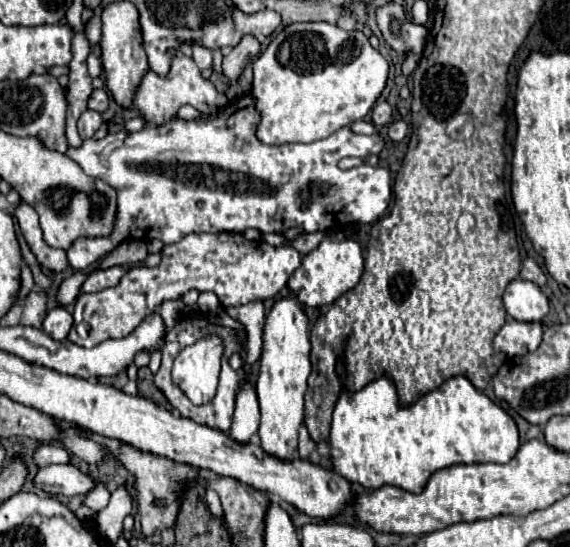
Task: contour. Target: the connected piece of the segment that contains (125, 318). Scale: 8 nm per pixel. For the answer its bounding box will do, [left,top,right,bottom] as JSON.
[66,232,300,348]

